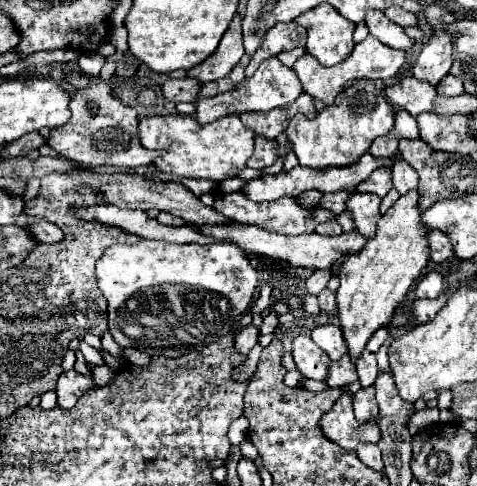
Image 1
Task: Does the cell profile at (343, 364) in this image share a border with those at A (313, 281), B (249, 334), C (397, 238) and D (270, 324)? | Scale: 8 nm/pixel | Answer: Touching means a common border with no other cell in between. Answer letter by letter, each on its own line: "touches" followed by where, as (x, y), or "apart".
A: apart
B: apart
C: touches (349, 359)
D: apart

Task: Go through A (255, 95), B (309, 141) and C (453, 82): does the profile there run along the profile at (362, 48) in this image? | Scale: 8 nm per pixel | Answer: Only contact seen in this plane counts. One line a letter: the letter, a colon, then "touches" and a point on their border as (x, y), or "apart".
A: touches (298, 79)
B: touches (351, 83)
C: apart

